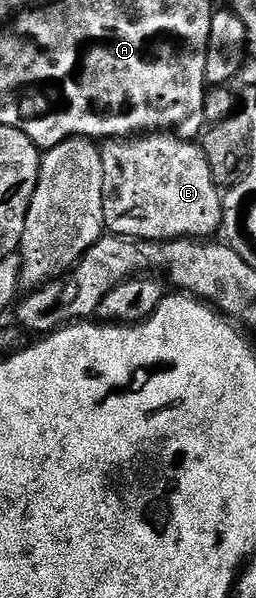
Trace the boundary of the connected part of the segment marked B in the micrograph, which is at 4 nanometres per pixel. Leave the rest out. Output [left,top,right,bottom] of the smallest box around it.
[101,136,223,240]

